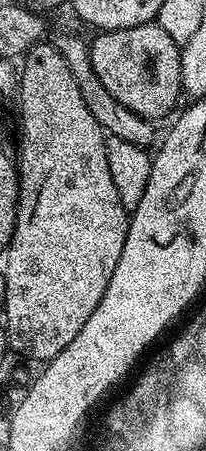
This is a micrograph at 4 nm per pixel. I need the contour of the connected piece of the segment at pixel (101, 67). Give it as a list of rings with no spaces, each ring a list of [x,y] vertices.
[[[157,21],[108,30],[97,37],[89,43],[92,68],[100,84],[104,84],[124,108],[132,108],[143,120],[159,120],[177,104],[178,97],[183,97],[179,43],[174,42]]]

